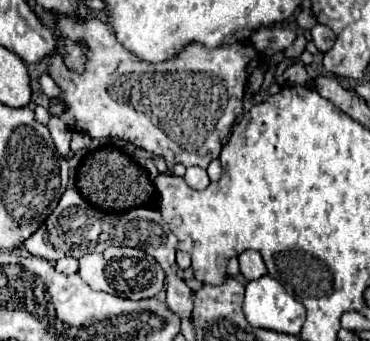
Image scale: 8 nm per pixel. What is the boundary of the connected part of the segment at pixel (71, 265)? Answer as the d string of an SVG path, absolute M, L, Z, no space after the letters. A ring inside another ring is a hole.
M60 258L54 264L54 268L62 274L74 274L74 272L78 272L78 260L76 258Z

